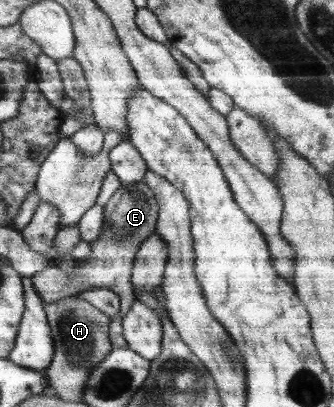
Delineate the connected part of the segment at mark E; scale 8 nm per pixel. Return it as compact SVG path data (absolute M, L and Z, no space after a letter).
M141 180L121 186L103 206L103 227L99 238L90 243L91 254L85 260L76 260L73 269L63 270L48 265L43 271L31 276L37 294L46 304L75 296L93 288L107 288L120 296L120 313L124 316L135 303L133 292L132 266L140 246L156 231L159 205L155 195Z

